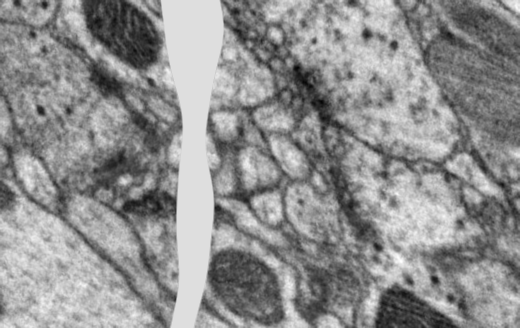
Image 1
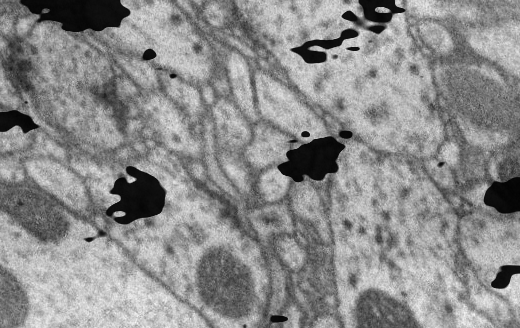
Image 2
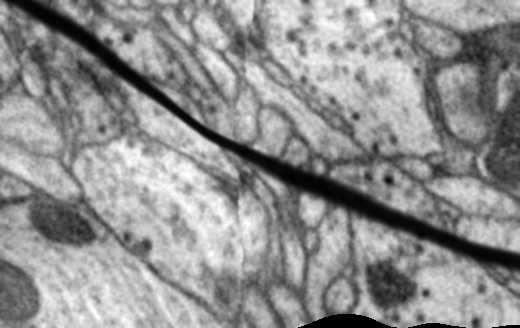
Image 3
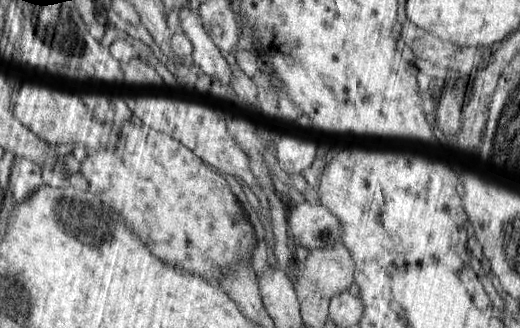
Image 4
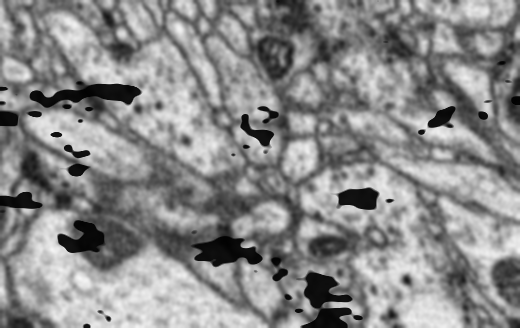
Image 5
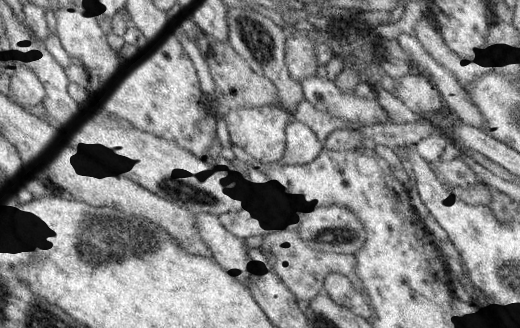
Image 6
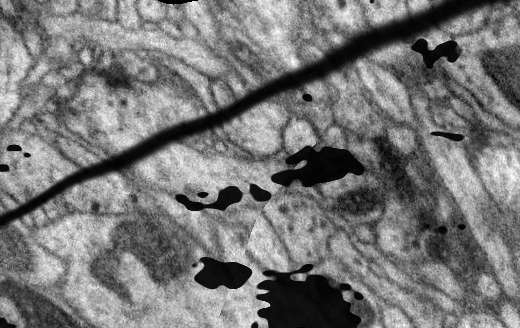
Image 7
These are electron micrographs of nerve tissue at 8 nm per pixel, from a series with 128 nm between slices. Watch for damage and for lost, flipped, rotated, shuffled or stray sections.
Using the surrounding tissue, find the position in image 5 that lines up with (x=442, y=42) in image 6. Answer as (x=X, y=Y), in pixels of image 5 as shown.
(x=448, y=47)

